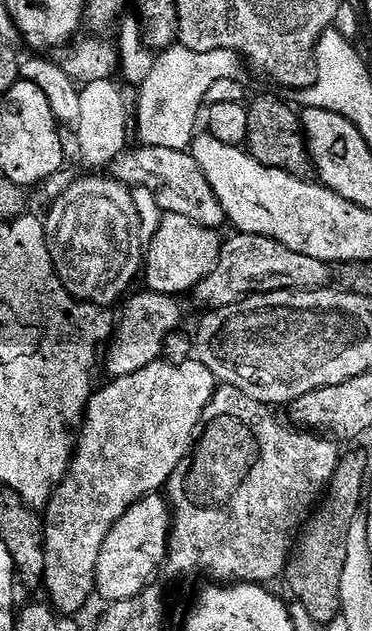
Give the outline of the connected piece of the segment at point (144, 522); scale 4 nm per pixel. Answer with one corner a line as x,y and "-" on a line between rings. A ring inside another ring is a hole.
162,493
146,494
145,497
105,536
105,544
99,547
99,559
95,569
95,588
98,597
104,598
104,603
120,602
129,600
143,593
148,589
151,577
155,574
155,569
164,565
167,557
167,547
169,545
169,535
171,532
172,507
163,499

